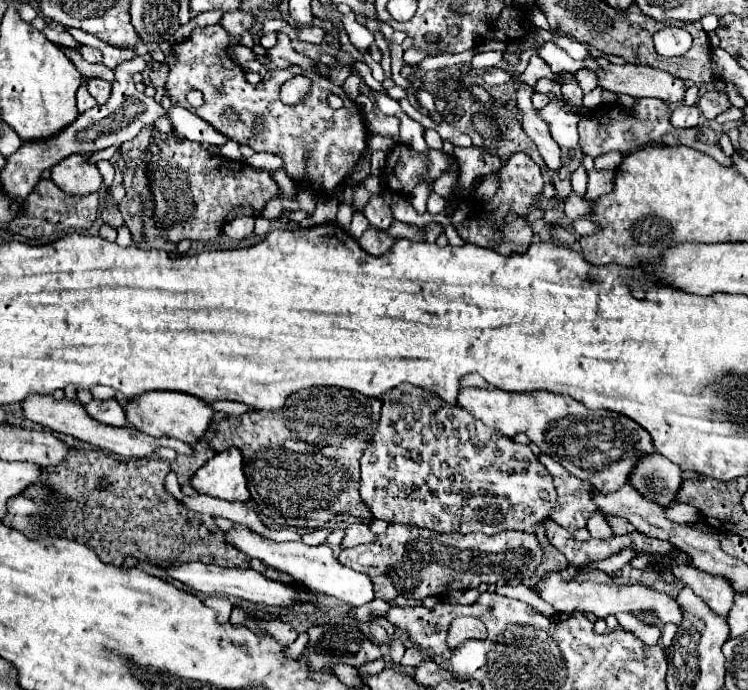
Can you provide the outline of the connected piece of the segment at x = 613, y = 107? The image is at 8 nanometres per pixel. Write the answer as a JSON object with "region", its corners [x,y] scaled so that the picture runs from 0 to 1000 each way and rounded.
{"region":[[[849,143],[849,149],[844,155],[836,155],[830,149],[803,149],[798,158],[787,161],[787,170],[779,170],[774,175],[777,219],[779,219],[779,225],[798,230],[814,219],[830,219],[833,225],[838,225],[838,222],[849,219],[852,213],[873,210],[873,207],[897,210],[897,213],[916,210],[916,213],[924,213],[929,219],[937,219],[943,225],[953,228],[956,233],[961,233],[969,242],[977,239],[977,228],[967,225],[967,219],[959,207],[959,196],[951,184],[905,187],[897,181],[894,170],[897,170],[894,155],[881,143]]]}

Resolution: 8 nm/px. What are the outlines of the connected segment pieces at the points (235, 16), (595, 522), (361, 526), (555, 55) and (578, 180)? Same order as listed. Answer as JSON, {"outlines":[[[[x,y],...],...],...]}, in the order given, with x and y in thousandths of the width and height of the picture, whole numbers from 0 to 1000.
{"outlines":[[[[309,16],[309,19],[298,19],[298,25],[295,25],[295,36],[303,42],[303,48],[309,51],[309,54],[314,54],[317,59],[322,59],[322,54],[325,54],[325,48],[333,48],[336,42],[338,42],[338,36],[341,36],[341,22],[336,19],[336,16]]],[[[795,741],[790,746],[790,752],[785,755],[785,767],[790,770],[790,778],[798,778],[798,781],[809,781],[809,778],[820,775],[820,770],[811,761],[811,755],[806,752],[806,743],[803,741]]],[[[475,758],[464,764],[464,775],[459,781],[459,793],[475,793],[483,787],[499,787],[504,781],[504,772],[496,770],[493,758]]],[[[729,62],[721,71],[721,80],[726,83],[730,91],[734,91],[734,97],[742,106],[750,106],[751,103],[766,106],[774,100],[790,100],[790,103],[801,103],[803,100],[795,83],[785,80],[779,87],[769,87],[757,74],[739,65],[739,62]]],[[[774,239],[774,245],[763,251],[763,268],[774,286],[782,286],[782,280],[785,280],[785,248],[779,239]]]]}

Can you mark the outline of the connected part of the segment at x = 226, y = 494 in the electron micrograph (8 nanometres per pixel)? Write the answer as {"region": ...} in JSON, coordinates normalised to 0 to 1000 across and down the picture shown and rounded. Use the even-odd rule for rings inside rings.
{"region":[[[306,648],[279,665],[258,691],[255,703],[274,717],[301,726],[330,726],[330,691],[325,686],[325,659],[320,651]]]}

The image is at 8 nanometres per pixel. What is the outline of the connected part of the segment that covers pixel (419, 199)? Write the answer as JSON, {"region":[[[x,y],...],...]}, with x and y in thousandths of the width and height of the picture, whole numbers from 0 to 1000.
{"region":[[[563,262],[549,280],[547,280],[547,294],[555,300],[557,309],[568,309],[571,306],[571,288],[579,277],[579,265],[576,262]]]}

